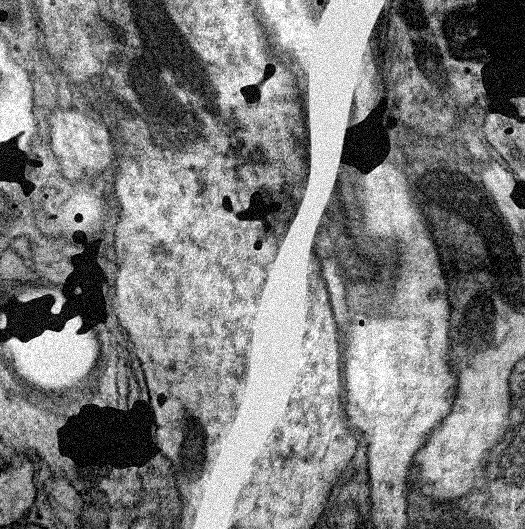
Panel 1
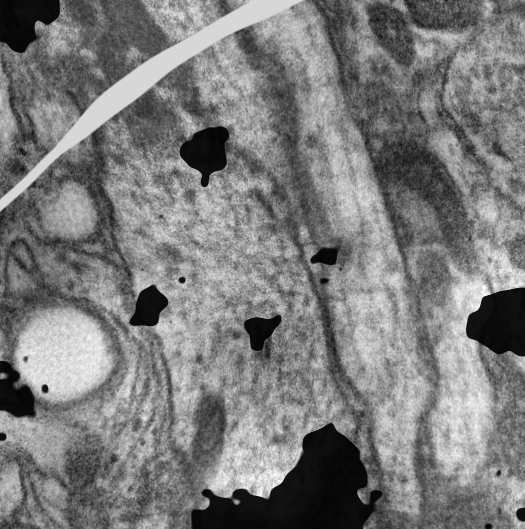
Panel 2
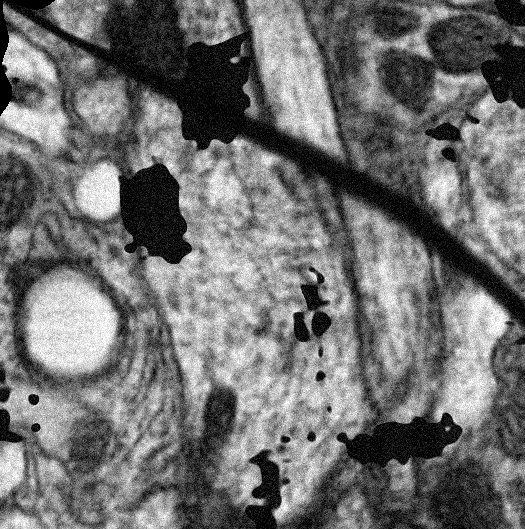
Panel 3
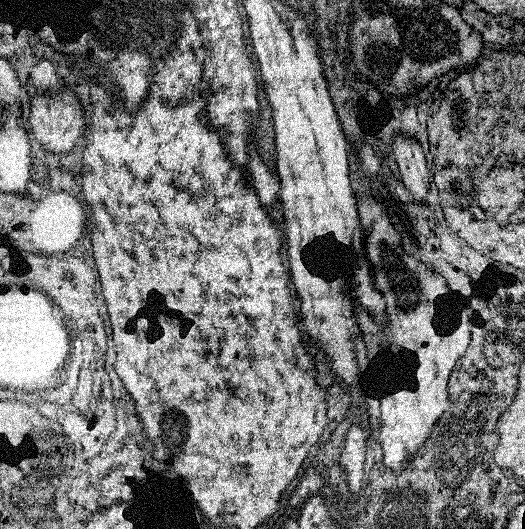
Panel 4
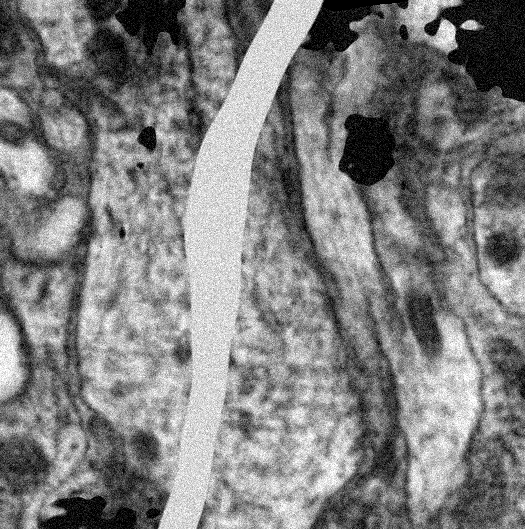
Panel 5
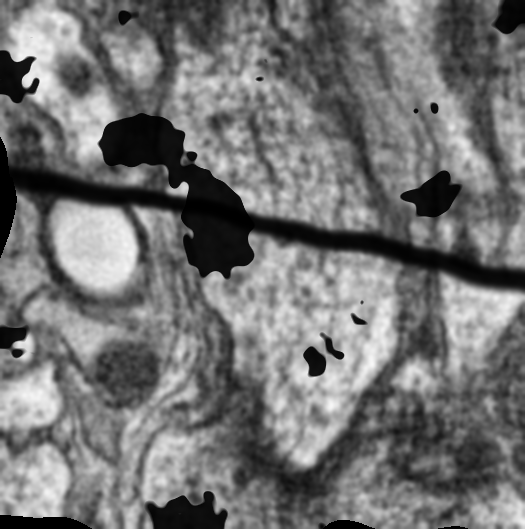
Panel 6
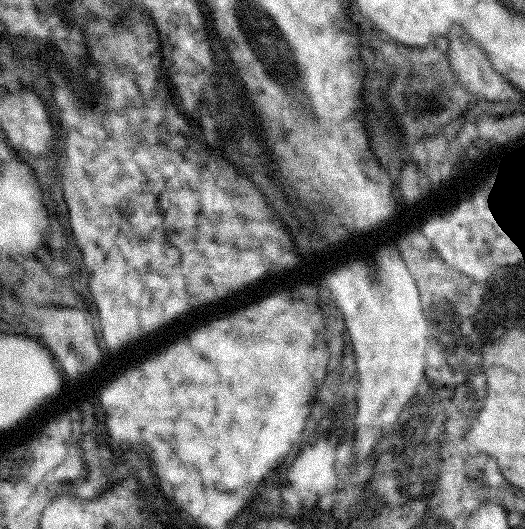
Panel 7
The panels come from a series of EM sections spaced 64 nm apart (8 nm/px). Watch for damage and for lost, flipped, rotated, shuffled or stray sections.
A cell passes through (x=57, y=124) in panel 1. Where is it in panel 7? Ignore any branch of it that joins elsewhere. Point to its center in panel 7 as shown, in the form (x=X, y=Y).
(x=24, y=118)

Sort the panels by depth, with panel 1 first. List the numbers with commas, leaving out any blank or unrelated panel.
1, 2, 3, 4, 5, 6, 7

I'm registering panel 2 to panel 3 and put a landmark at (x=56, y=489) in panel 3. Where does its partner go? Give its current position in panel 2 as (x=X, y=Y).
(x=54, y=504)

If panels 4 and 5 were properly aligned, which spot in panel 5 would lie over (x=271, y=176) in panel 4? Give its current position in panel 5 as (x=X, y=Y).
(x=301, y=231)

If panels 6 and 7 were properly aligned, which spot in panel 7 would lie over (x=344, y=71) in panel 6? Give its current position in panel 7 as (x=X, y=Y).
(x=264, y=162)

